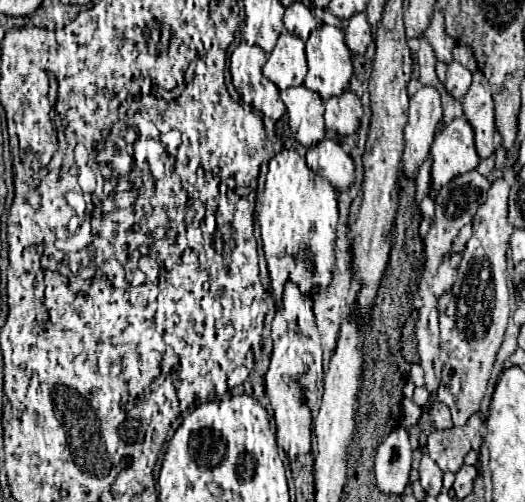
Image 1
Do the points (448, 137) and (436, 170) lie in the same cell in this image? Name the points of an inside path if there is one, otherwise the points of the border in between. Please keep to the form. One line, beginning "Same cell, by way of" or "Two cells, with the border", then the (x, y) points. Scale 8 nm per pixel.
Same cell, by way of (439, 154)

